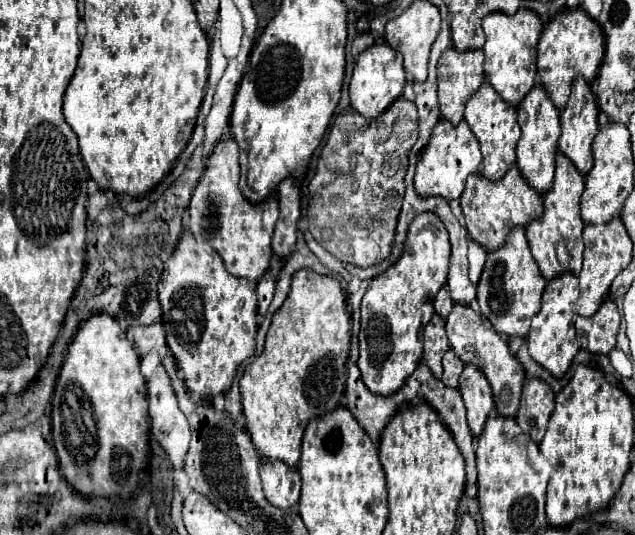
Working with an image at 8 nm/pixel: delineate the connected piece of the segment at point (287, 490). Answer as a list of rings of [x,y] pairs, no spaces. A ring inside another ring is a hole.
[[[266,459],[260,463],[260,477],[264,485],[264,495],[272,505],[280,509],[288,509],[298,503],[300,475],[296,469],[290,469],[282,461]]]

